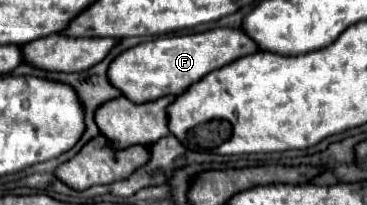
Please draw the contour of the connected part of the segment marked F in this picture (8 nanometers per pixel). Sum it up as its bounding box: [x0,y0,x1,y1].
[108,29,258,103]

